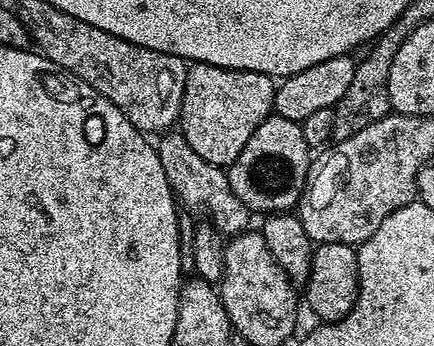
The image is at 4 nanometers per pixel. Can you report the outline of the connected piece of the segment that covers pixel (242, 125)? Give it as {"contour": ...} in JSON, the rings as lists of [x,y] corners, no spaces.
{"contour":[[[194,62],[188,66],[188,74],[184,78],[184,91],[180,101],[178,130],[184,134],[186,143],[202,156],[202,160],[227,168],[234,160],[238,160],[238,152],[246,148],[246,140],[254,136],[256,129],[273,113],[272,101],[276,95],[277,83],[271,74],[260,71],[231,70],[205,62]]]}

